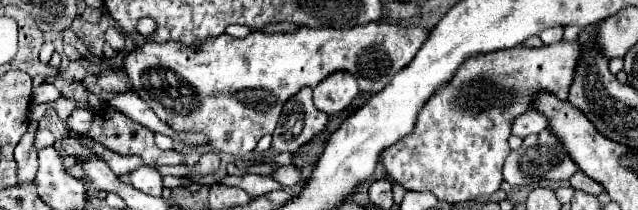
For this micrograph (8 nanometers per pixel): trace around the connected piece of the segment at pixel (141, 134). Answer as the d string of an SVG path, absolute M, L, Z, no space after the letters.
M105 106L105 108L101 108L101 110L95 112L93 126L91 126L91 130L87 134L93 136L97 142L101 142L103 146L107 146L109 150L113 150L117 154L123 154L123 156L125 154L137 154L137 156L141 156L145 160L145 164L149 164L149 166L161 166L161 164L175 166L175 164L183 162L183 154L181 152L177 152L177 150L161 150L155 144L153 132L149 128L145 128L145 126L129 120L127 116L123 116L117 110L111 110L109 106Z

